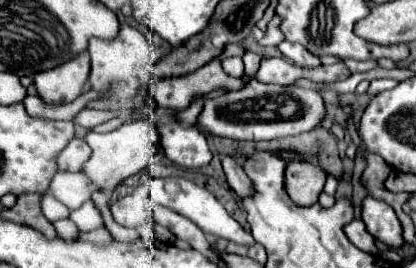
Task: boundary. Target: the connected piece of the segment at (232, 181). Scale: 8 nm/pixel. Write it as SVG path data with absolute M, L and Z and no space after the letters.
M225 157L225 159L223 159L223 171L225 171L225 175L227 175L229 187L231 187L241 199L253 195L253 183L251 183L249 177L245 175L245 171L243 171L243 167L237 163L237 159Z

